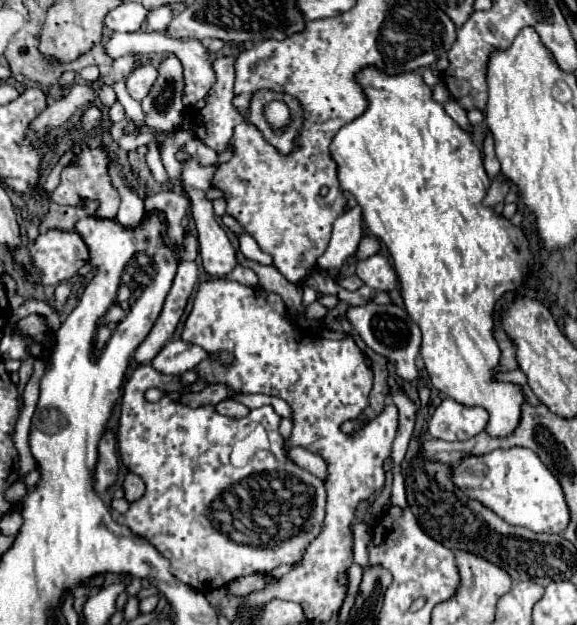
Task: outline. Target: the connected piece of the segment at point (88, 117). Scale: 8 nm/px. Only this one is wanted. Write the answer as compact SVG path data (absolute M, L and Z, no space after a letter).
M89 106L83 112L83 128L85 130L91 130L91 128L95 128L101 122L103 122L103 114L101 114L101 110L97 106Z

